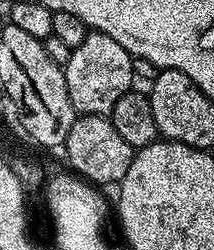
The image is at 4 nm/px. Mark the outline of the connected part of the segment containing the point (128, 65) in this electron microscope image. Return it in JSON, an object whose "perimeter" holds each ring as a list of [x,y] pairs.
{"perimeter":[[[89,31],[87,38],[69,53],[69,61],[63,66],[67,78],[67,94],[71,94],[73,108],[82,116],[109,116],[115,102],[134,87],[134,57],[130,56],[115,38],[107,38],[102,32]]]}

